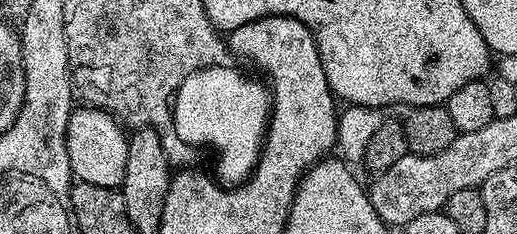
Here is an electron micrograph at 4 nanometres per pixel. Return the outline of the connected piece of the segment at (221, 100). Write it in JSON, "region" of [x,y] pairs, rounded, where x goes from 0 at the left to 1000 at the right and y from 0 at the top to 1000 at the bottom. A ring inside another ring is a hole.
{"region":[[[464,286],[455,303],[395,303],[395,321],[379,321],[387,355],[402,355],[410,338],[410,372],[418,372],[418,406],[410,406],[410,440],[402,449],[364,449],[375,440],[375,363],[368,363],[368,338],[360,338],[352,389],[348,389],[348,432],[344,432],[344,474],[340,474],[340,534],[344,568],[364,607],[375,603],[381,632],[406,620],[418,641],[418,731],[414,748],[431,795],[447,808],[462,799],[464,786],[487,752],[487,731],[503,679],[503,650],[511,624],[511,585],[518,556],[522,504],[522,389],[516,368],[493,355],[487,338],[478,338],[474,308]]]}

